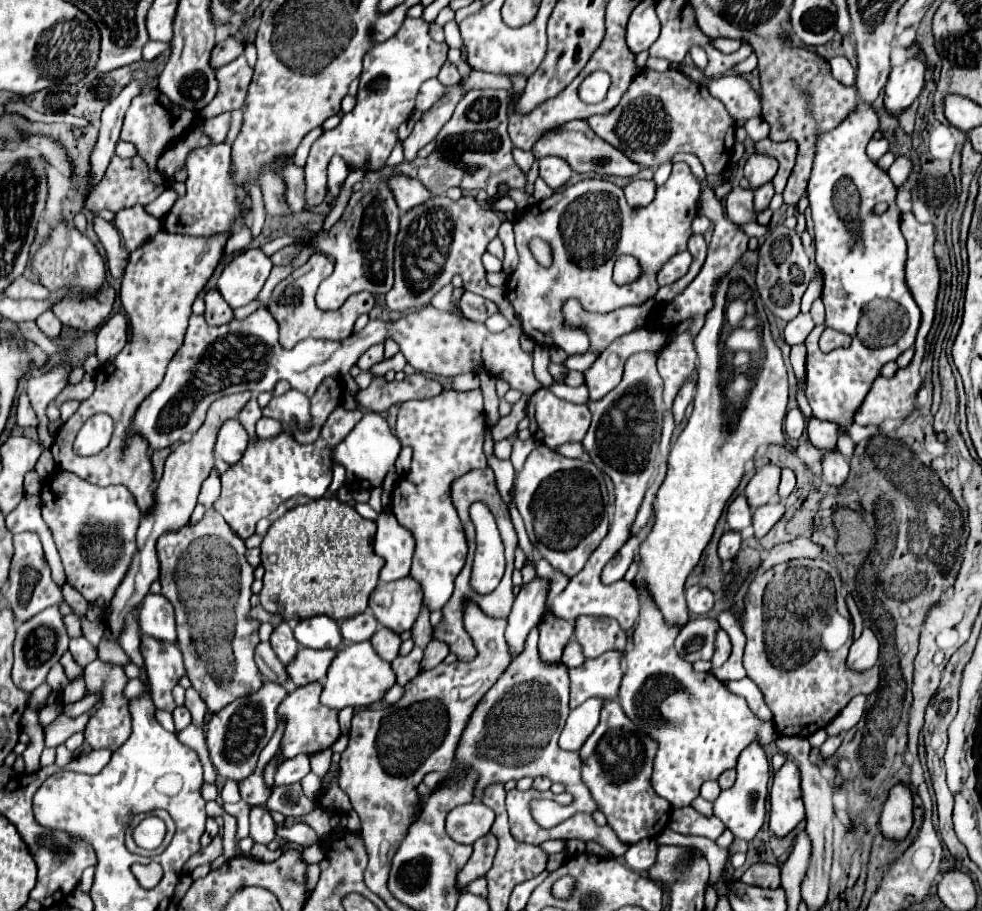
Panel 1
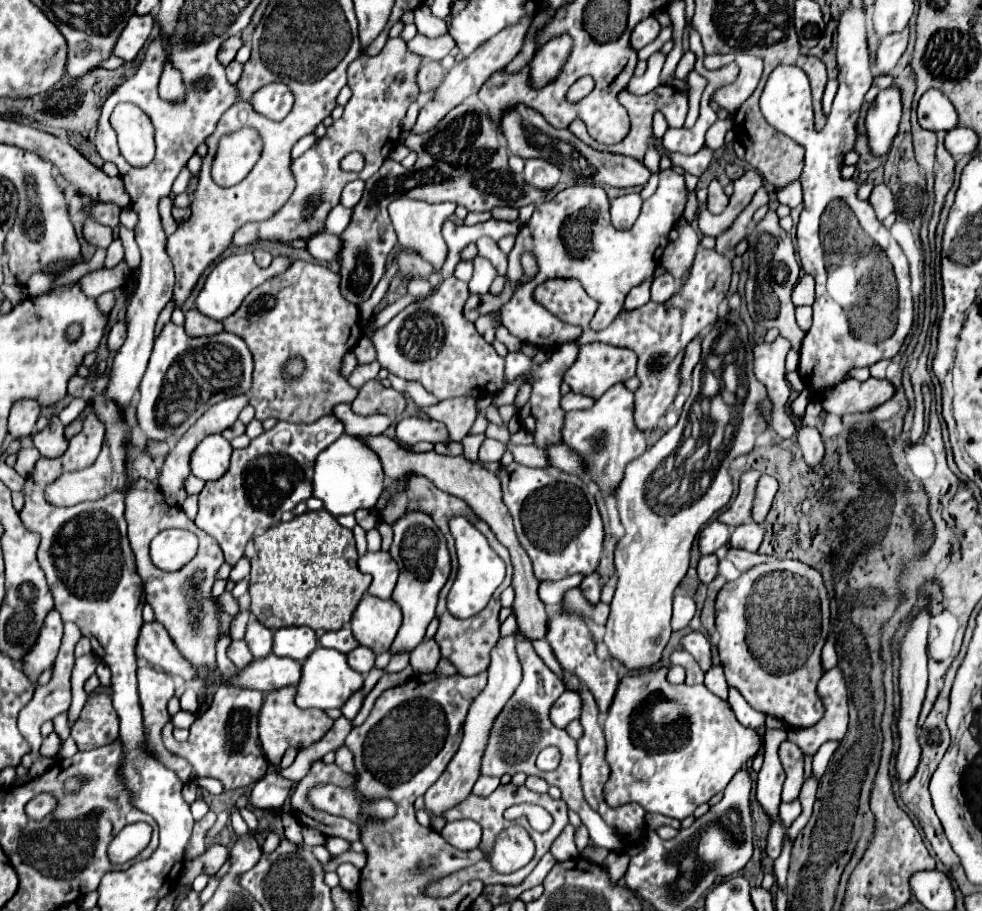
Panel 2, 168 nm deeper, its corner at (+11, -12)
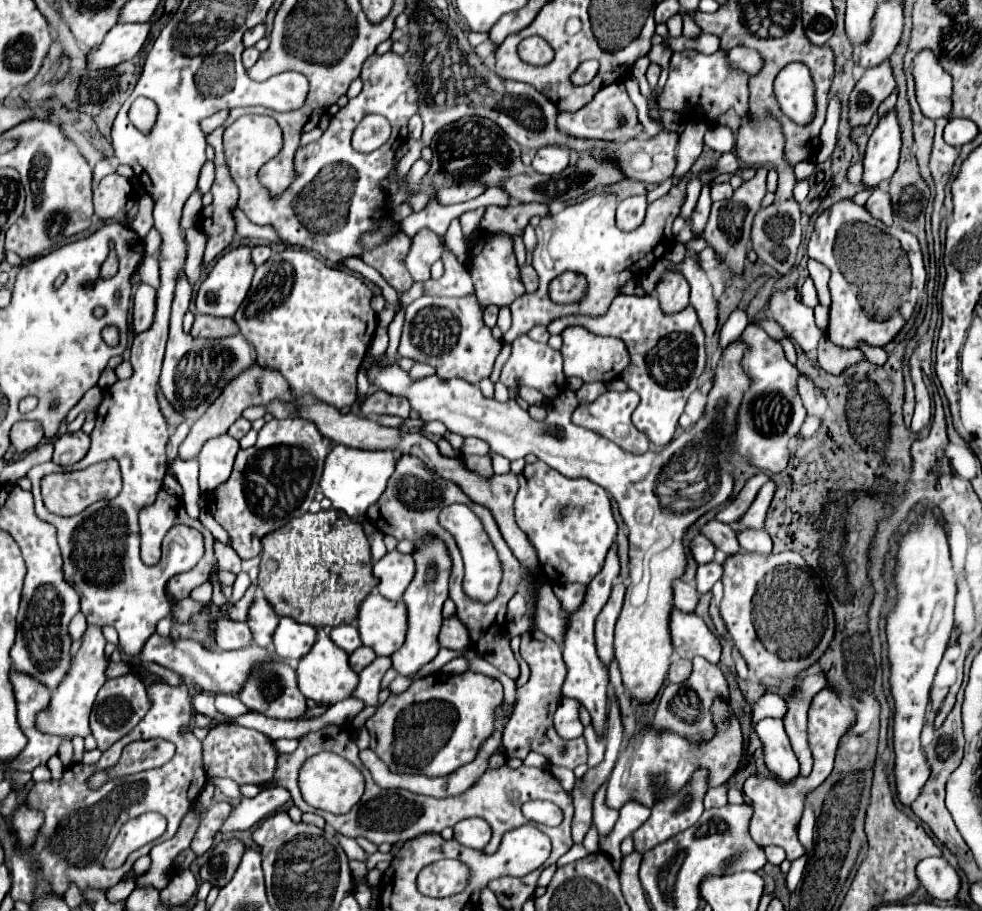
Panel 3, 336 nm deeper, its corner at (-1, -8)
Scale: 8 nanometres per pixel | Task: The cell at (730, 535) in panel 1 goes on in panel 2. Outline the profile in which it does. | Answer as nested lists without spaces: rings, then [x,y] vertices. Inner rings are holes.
[[[712,554],[712,556],[702,556],[700,562],[698,562],[698,580],[702,584],[710,584],[714,580],[718,572],[718,558]]]

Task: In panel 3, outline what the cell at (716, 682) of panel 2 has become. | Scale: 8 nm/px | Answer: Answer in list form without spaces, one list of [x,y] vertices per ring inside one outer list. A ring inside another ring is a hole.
[[[766,718],[754,726],[760,742],[764,744],[764,762],[774,778],[780,782],[794,780],[798,776],[798,760],[792,752],[790,740],[784,730],[784,722],[776,718]]]

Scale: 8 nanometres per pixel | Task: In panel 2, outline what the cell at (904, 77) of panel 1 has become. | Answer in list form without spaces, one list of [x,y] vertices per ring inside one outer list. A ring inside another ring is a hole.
[[[890,86],[876,96],[866,116],[866,136],[872,156],[884,156],[890,150],[892,140],[898,132],[900,116],[902,116],[900,90]]]

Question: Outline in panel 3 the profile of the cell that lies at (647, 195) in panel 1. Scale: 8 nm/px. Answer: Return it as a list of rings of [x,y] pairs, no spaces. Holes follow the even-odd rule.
[[[630,196],[626,200],[622,200],[618,204],[618,210],[616,210],[616,224],[622,228],[622,230],[636,230],[642,222],[644,222],[644,216],[646,216],[646,196]]]

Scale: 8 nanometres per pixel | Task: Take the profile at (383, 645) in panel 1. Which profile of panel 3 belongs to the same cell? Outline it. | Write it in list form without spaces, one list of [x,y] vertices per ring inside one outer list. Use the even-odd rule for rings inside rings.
[[[360,646],[358,650],[354,650],[354,652],[350,654],[350,666],[352,666],[356,672],[362,672],[374,658],[376,658],[376,654],[374,654],[372,648]]]

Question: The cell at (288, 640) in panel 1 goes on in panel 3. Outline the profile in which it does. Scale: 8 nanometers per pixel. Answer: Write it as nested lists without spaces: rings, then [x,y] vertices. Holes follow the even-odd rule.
[[[258,594],[254,604],[248,610],[248,620],[246,620],[252,630],[252,638],[258,646],[266,648],[268,644],[272,644],[272,636],[278,628],[278,620],[280,618],[272,610],[272,606],[266,602],[266,598]]]

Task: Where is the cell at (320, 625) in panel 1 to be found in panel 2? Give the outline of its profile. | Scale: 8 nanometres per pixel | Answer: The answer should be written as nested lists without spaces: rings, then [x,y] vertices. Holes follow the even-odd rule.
[[[308,626],[280,628],[274,632],[272,654],[286,656],[286,658],[292,658],[296,662],[304,662],[312,654],[316,644],[318,644],[316,632]]]

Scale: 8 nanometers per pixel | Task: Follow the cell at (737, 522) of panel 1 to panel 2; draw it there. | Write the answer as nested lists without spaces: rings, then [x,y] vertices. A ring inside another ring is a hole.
[[[714,520],[710,522],[698,536],[698,550],[702,556],[708,554],[716,554],[720,548],[724,548],[728,544],[730,538],[730,530],[726,524]]]

